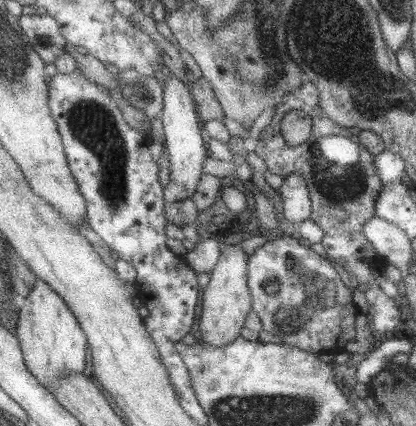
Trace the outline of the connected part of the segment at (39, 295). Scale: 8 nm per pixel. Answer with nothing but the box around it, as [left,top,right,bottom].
[16,277,86,390]

